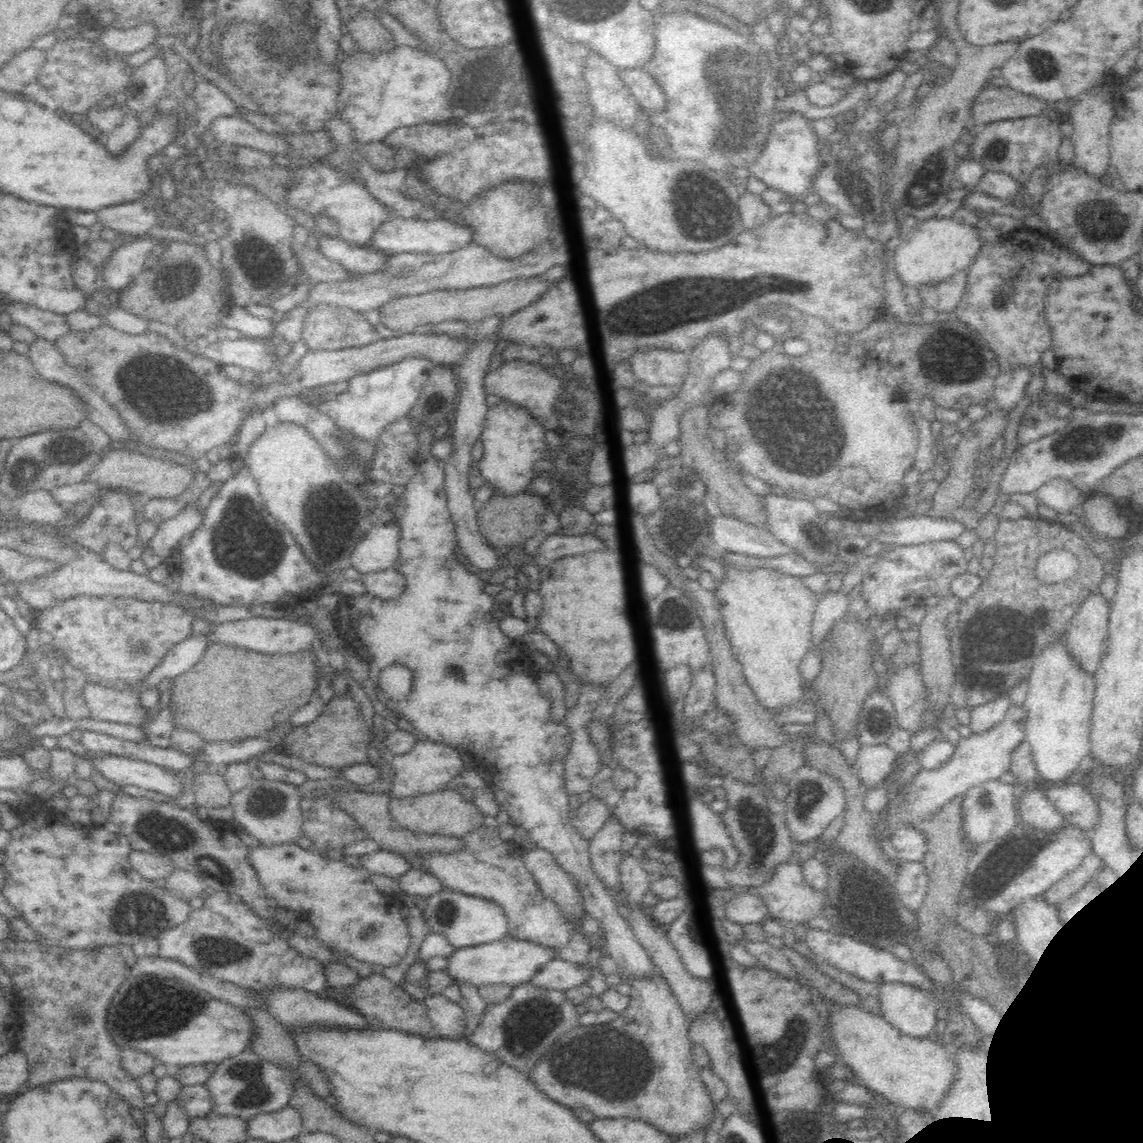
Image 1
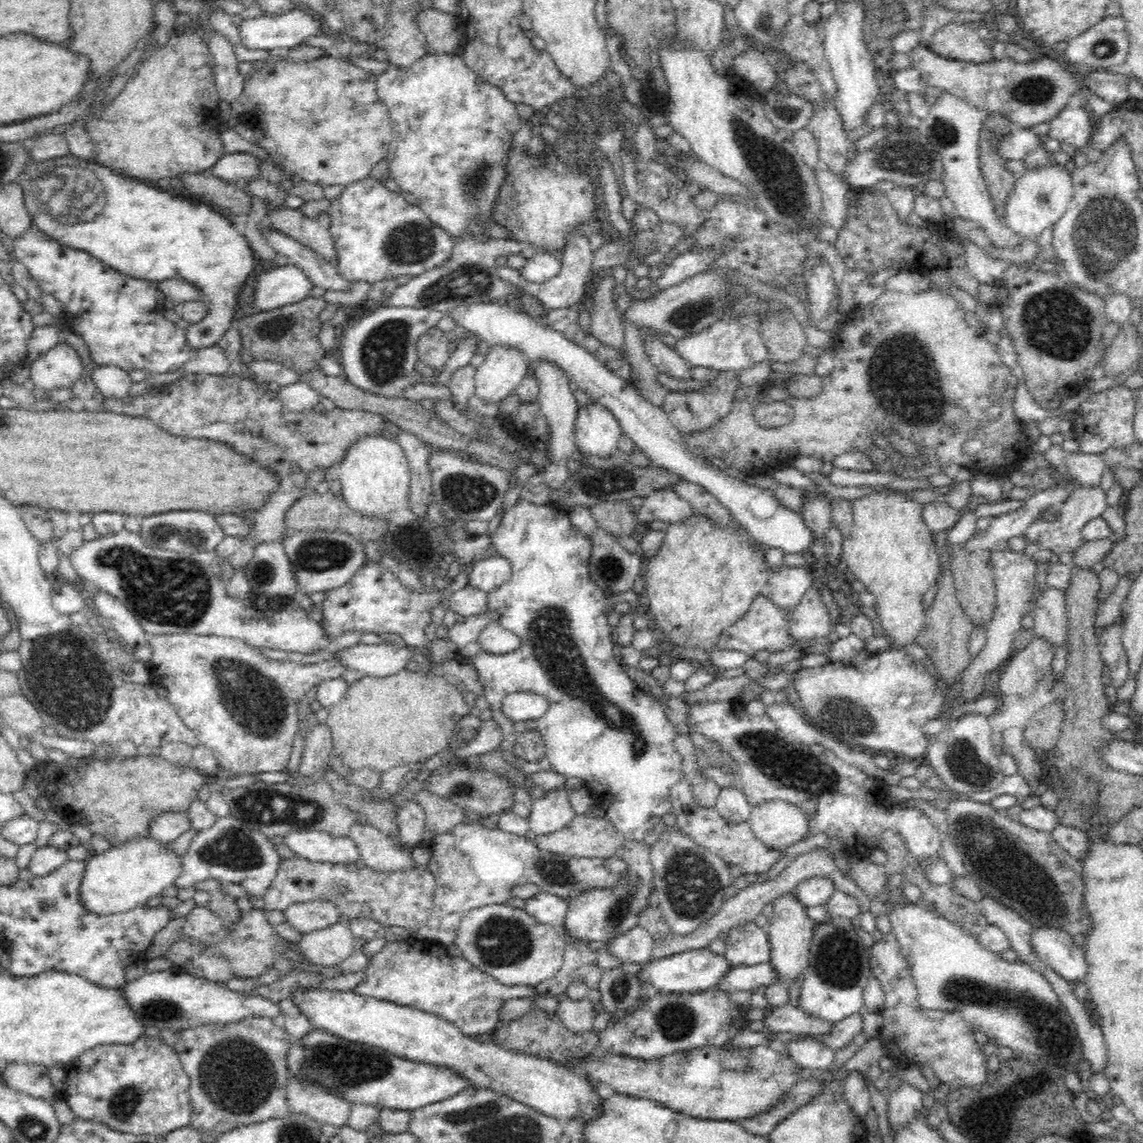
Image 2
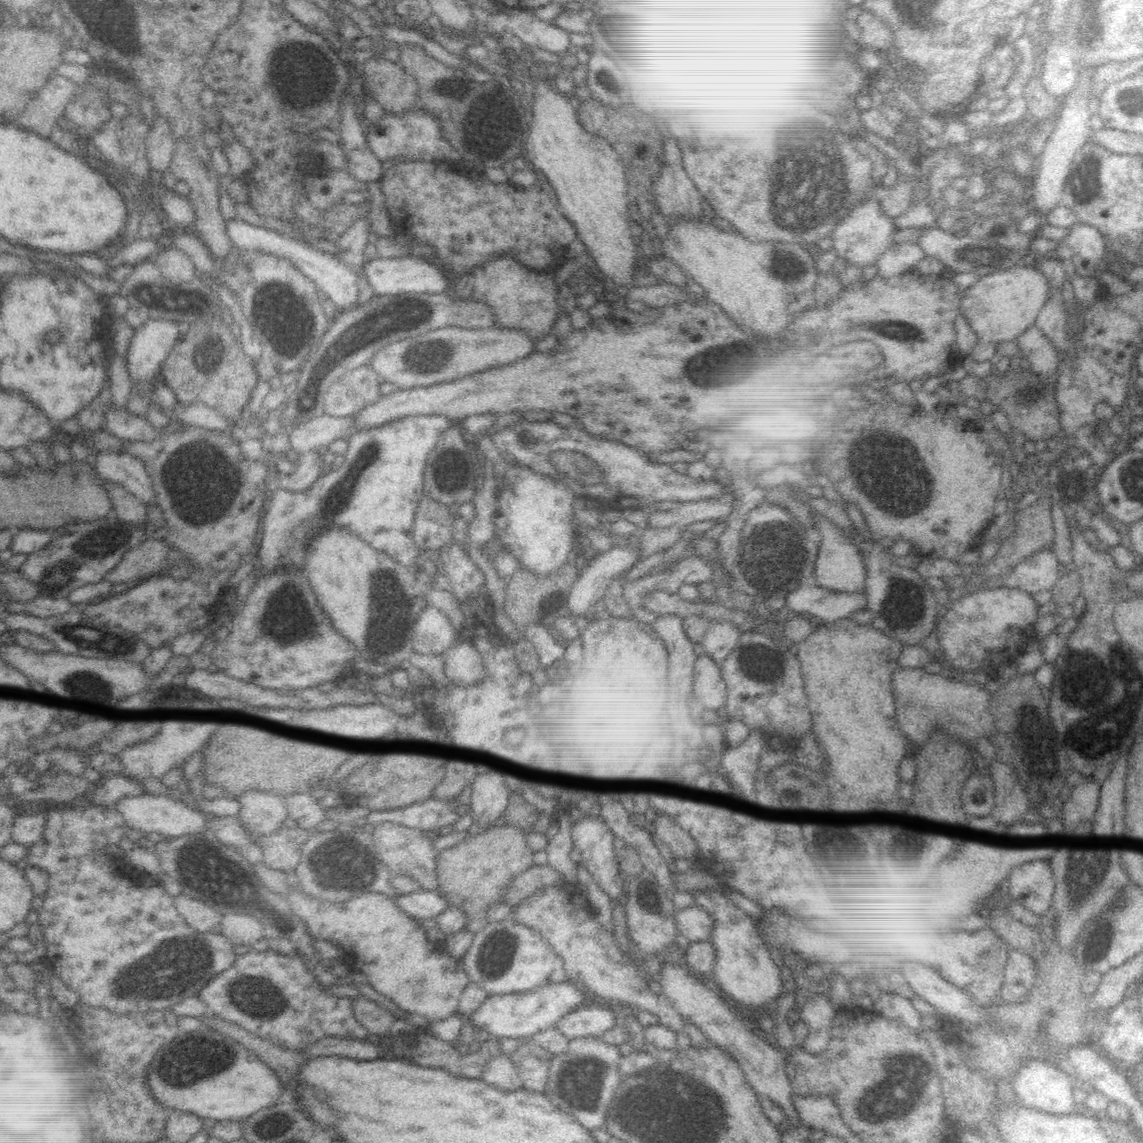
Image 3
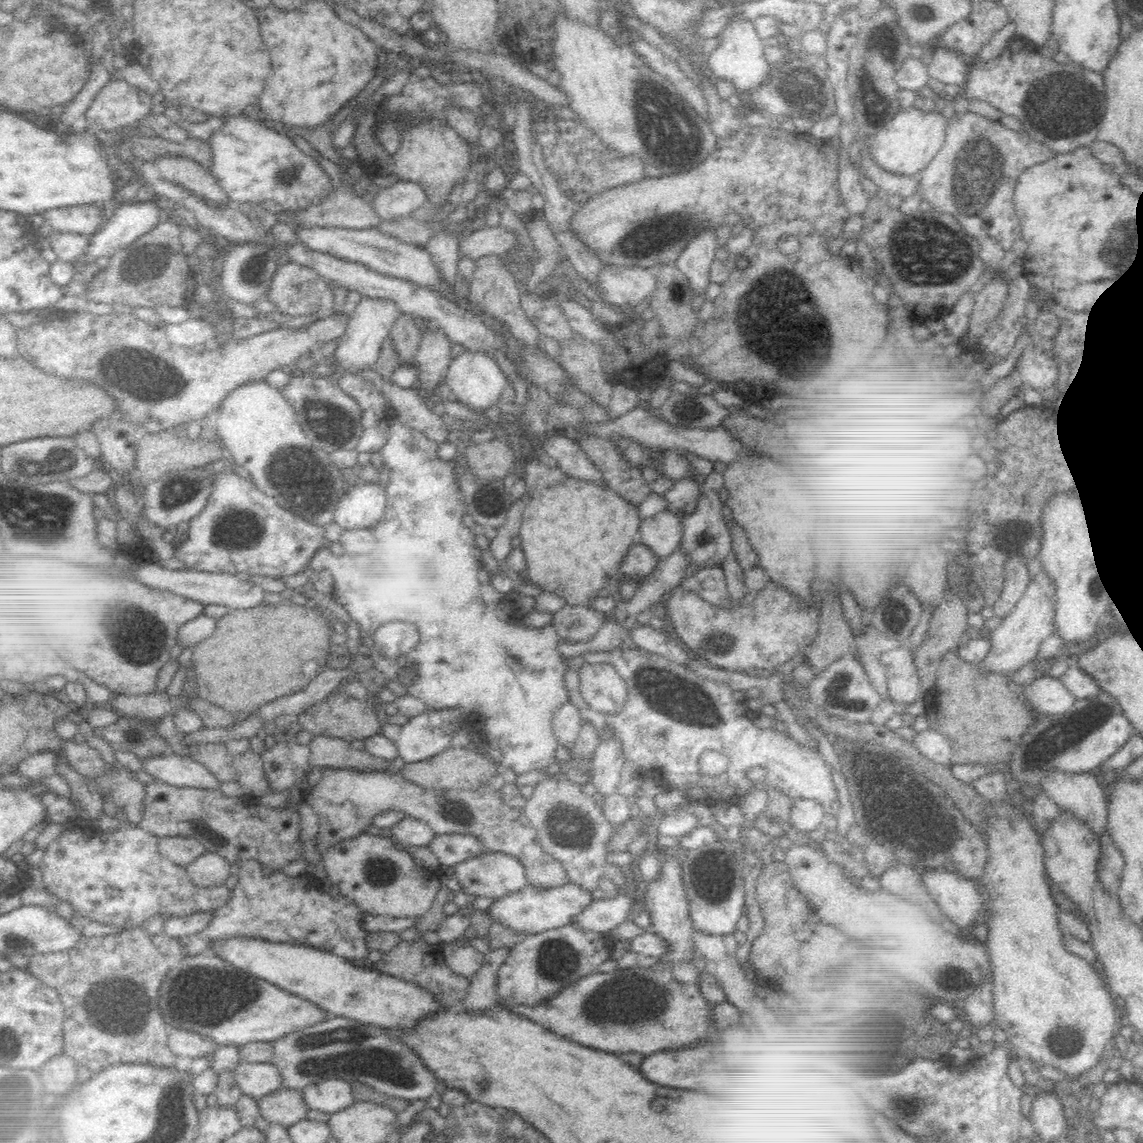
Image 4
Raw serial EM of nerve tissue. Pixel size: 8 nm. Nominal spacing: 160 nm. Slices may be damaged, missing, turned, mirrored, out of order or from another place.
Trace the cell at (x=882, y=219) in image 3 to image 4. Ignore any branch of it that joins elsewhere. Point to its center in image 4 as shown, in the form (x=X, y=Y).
(x=740, y=59)

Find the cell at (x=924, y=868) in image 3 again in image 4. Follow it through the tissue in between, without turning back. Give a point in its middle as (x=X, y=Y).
(x=844, y=691)

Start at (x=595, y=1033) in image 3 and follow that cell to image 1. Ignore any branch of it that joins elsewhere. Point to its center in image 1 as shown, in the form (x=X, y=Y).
(x=556, y=975)

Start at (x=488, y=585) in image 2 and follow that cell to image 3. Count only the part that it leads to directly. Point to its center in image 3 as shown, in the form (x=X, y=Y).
(x=434, y=633)

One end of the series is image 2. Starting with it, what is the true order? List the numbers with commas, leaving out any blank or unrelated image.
2, 4, 1, 3

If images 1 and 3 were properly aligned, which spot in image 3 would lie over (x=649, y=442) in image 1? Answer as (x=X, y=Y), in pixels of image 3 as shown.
(x=739, y=483)

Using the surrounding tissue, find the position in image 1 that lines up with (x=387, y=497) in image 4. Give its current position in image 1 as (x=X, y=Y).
(x=406, y=530)

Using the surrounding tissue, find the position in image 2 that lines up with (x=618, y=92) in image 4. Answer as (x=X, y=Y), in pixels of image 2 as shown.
(x=744, y=166)

